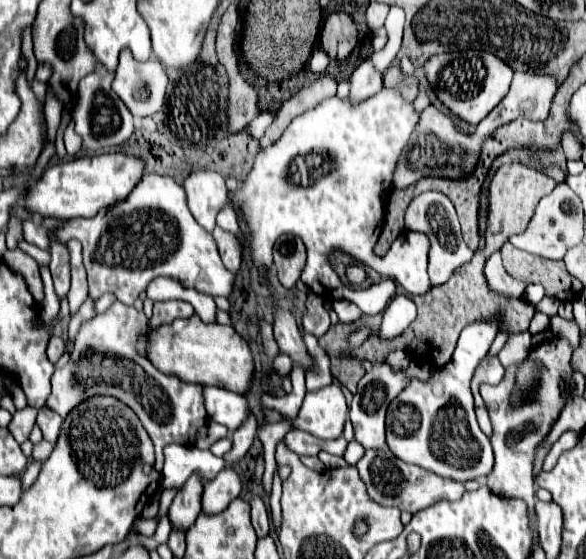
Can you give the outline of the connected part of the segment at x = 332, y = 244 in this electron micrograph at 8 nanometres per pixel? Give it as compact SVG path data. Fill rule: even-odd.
M383 88L379 94L357 106L349 104L347 98L327 98L313 110L297 116L277 142L257 154L253 168L243 178L241 188L235 192L227 190L225 178L217 172L193 172L185 180L189 210L193 218L209 232L215 228L215 216L227 204L231 204L233 210L243 212L243 222L249 230L251 260L259 270L261 280L267 280L267 272L273 268L273 242L285 232L297 234L307 252L300 280L327 300L349 300L365 314L375 316L385 310L385 304L395 294L395 282L403 284L409 294L425 294L429 290L429 240L425 234L405 230L405 234L395 240L385 256L373 254L377 234L385 222L385 204L381 200L381 192L391 190L391 176L397 166L397 158L407 146L417 120L419 112L415 112L413 104L405 102L395 90ZM303 156L309 156L309 166L319 166L323 172L307 170L305 162L297 160ZM329 160L333 160L333 168L327 168L331 164ZM333 248L345 250L355 262L371 266L389 278L369 288L343 285L341 278L327 262L327 256Z

